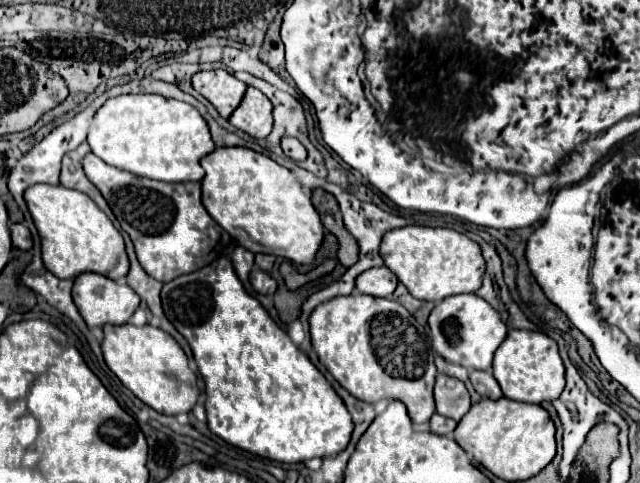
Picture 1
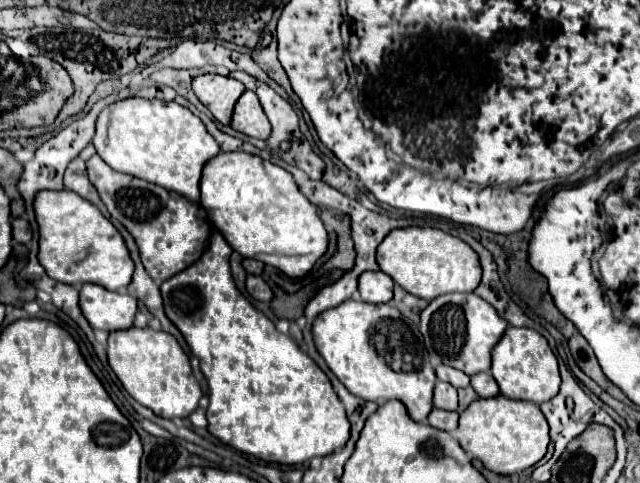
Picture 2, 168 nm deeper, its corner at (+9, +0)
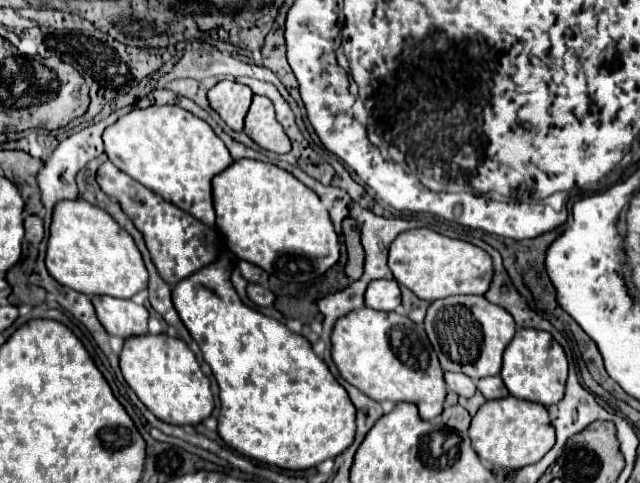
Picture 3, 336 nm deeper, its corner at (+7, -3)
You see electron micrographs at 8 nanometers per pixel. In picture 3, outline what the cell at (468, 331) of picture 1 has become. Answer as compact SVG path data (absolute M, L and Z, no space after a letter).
M454 295L430 303L424 329L442 369L466 373L476 381L500 373L502 353L516 333L516 323L504 307L490 303L484 295Z

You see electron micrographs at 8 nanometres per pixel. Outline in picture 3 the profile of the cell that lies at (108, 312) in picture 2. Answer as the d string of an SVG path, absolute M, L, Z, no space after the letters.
M92 297L96 315L108 335L116 335L122 339L134 337L134 335L146 335L148 333L148 309L144 305L136 305L128 299L116 299L116 297Z

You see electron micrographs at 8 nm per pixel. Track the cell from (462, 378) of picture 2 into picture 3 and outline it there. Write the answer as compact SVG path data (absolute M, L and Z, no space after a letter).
M444 373L444 381L460 397L472 397L476 393L476 383L464 373Z

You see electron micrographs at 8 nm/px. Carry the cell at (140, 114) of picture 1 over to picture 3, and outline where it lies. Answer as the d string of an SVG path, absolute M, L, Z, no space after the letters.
M178 105L134 109L104 131L104 149L108 159L134 181L202 223L214 223L212 177L230 167L234 159L204 119L194 117Z

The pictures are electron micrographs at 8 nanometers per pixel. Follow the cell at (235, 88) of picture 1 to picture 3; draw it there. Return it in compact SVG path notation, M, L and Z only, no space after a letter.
M220 81L208 91L210 107L234 131L244 129L244 117L252 103L252 91L236 81Z

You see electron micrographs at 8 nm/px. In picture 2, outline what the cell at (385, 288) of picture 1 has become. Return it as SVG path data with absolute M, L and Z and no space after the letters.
M380 270L378 272L364 272L358 278L360 298L364 302L372 302L372 304L388 302L392 298L392 286L394 286L394 280Z

